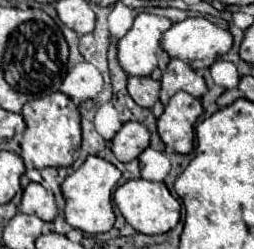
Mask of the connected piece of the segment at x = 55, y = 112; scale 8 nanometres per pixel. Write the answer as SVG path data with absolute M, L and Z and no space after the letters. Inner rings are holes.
M60 91L28 101L22 109L26 131L22 137L22 159L26 169L44 167L70 167L74 163L74 153L80 147L80 113L72 99Z

